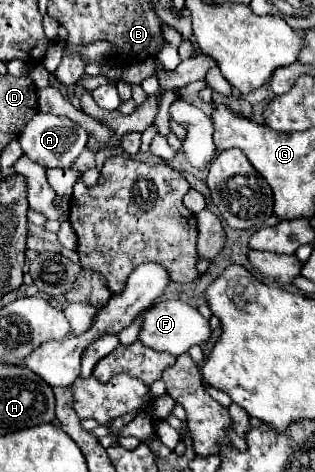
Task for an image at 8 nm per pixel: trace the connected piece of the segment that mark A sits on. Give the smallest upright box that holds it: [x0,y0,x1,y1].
[19,113,89,167]

